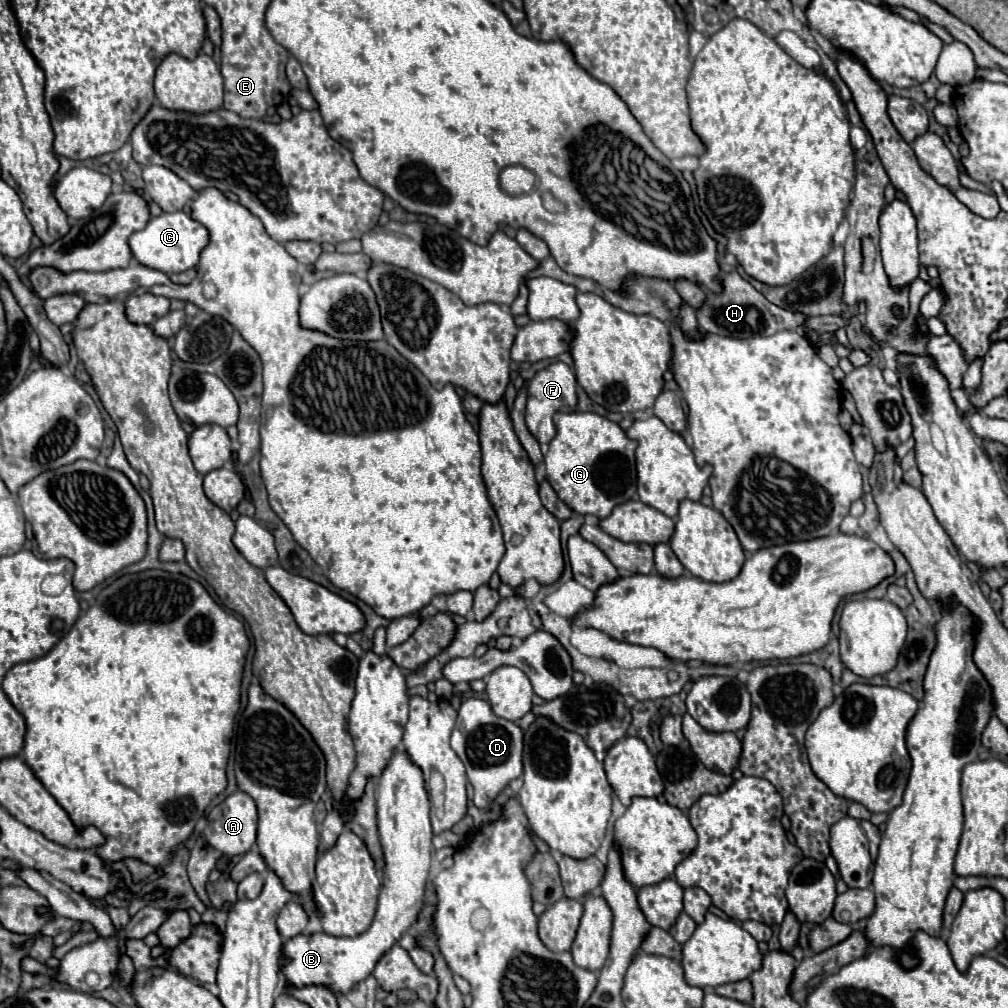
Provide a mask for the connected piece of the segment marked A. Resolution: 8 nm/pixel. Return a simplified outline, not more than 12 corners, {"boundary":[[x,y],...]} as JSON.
{"boundary":[[235,791],[211,809],[203,837],[221,853],[255,845],[257,805]]}

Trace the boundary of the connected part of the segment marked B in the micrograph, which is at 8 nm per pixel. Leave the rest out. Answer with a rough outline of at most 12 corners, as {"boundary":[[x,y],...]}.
{"boundary":[[405,751],[377,781],[385,855],[371,927],[297,935],[287,985],[351,991],[415,923],[433,831]]}

